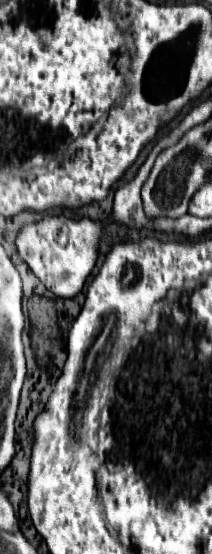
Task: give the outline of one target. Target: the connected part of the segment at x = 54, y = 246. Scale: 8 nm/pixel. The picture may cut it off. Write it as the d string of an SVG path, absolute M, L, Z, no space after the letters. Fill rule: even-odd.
M44 214L38 222L24 224L16 236L16 248L20 258L42 280L42 284L60 298L74 298L88 274L92 272L98 256L98 240L102 226L90 218L70 218L66 214ZM66 228L64 238L60 232Z

